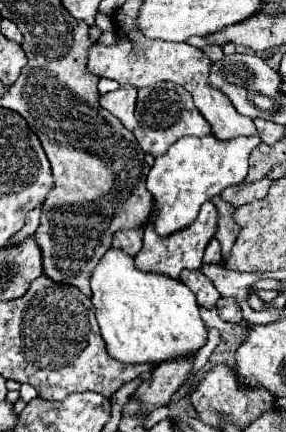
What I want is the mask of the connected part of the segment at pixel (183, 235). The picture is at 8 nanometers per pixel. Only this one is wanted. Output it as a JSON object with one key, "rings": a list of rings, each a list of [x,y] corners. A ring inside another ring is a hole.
{"rings":[[[206,201],[202,205],[200,215],[192,225],[188,225],[186,229],[180,229],[180,231],[176,231],[176,233],[172,233],[168,237],[158,235],[152,229],[152,221],[148,221],[144,225],[144,245],[134,257],[136,267],[144,269],[144,271],[166,273],[170,277],[178,277],[182,269],[200,269],[202,267],[202,255],[204,255],[208,243],[214,239],[216,225],[218,225],[218,209],[216,209],[216,205],[212,201]]]}

